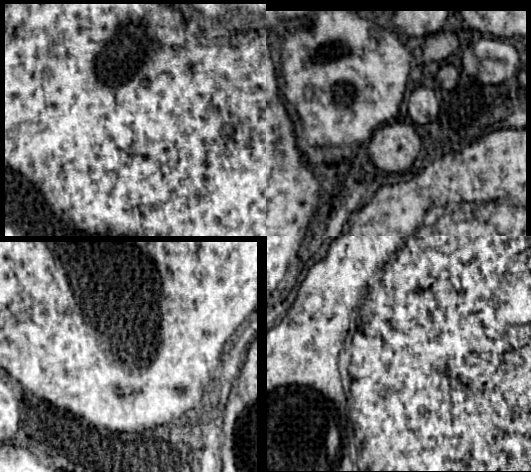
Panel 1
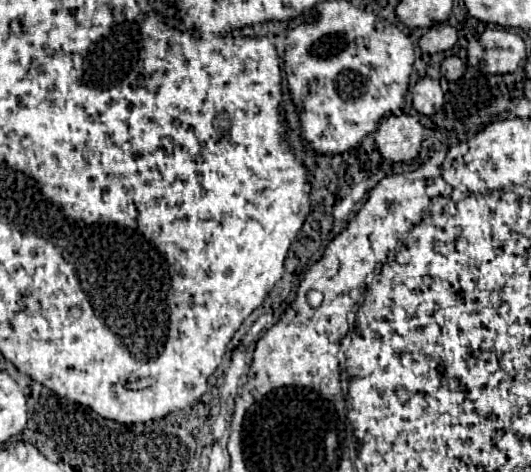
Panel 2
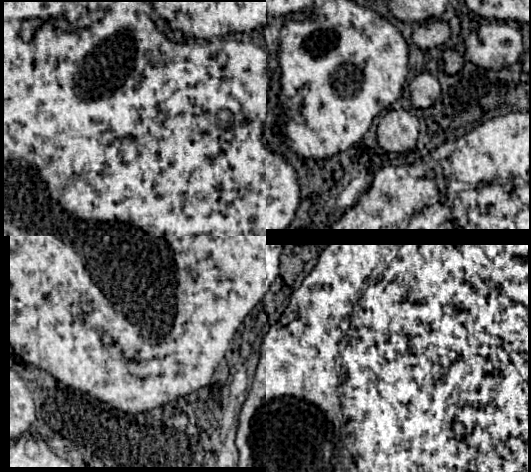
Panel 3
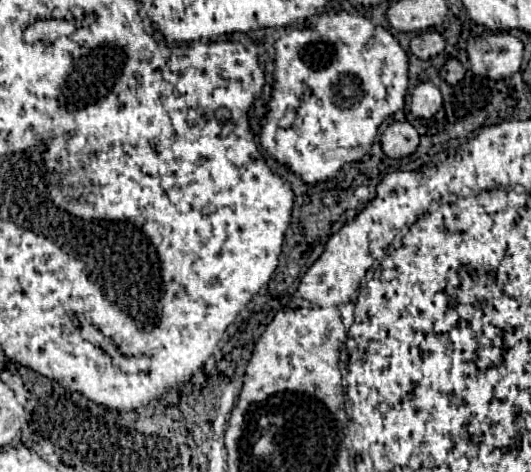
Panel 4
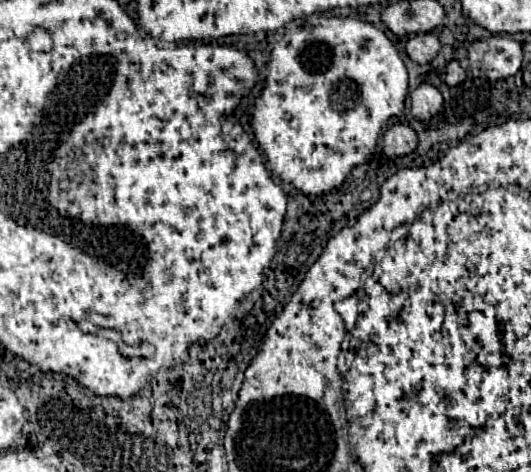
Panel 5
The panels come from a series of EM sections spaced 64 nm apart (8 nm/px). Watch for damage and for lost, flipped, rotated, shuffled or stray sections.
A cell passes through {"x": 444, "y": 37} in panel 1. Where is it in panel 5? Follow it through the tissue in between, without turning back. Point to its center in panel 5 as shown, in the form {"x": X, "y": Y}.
{"x": 421, "y": 48}

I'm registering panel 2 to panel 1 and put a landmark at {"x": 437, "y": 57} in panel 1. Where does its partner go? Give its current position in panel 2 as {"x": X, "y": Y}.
{"x": 442, "y": 47}

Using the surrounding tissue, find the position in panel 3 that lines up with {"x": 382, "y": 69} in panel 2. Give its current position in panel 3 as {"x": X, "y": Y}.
{"x": 380, "y": 62}

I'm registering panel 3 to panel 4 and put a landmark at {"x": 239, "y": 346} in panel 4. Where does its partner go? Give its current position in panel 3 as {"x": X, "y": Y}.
{"x": 248, "y": 340}

